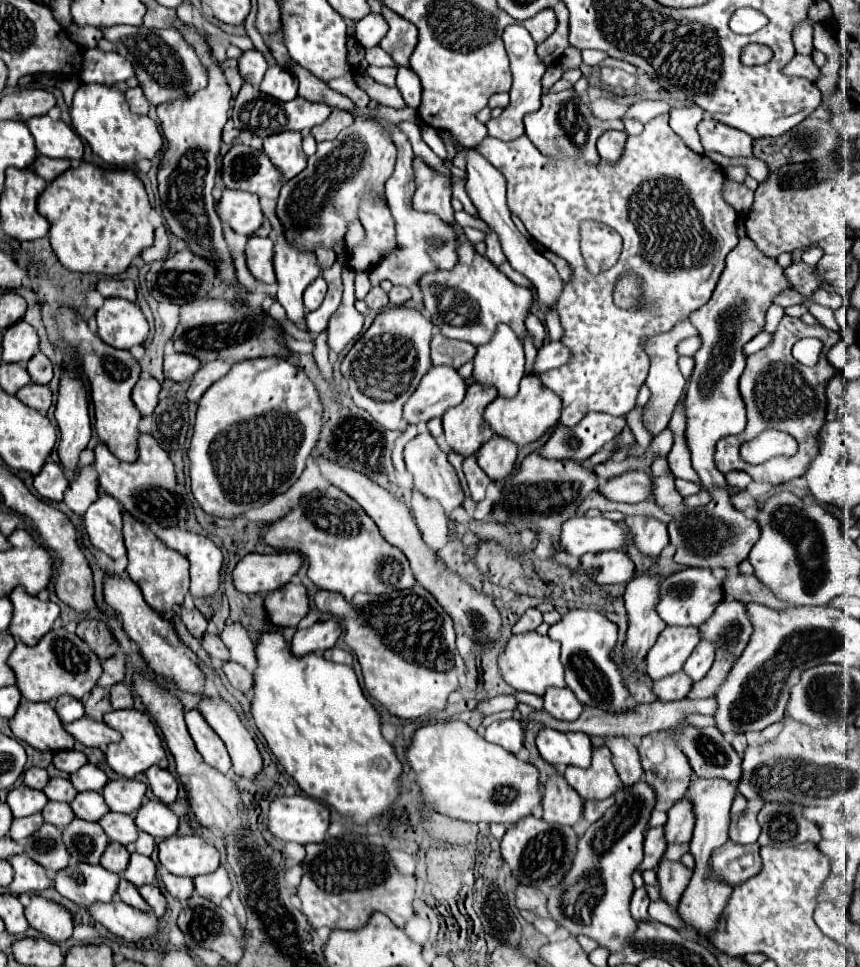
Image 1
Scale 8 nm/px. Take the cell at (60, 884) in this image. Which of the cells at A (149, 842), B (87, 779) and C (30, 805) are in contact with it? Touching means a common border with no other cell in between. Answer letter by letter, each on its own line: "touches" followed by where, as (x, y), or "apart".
A: apart
B: apart
C: apart

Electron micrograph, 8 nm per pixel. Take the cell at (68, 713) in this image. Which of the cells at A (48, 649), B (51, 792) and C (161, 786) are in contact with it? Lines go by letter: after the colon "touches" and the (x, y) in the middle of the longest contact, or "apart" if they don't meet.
A: touches (68, 695)
B: apart
C: apart

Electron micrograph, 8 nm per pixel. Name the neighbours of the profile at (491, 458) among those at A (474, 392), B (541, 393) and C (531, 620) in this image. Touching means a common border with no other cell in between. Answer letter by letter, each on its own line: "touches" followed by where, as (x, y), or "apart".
A: touches (483, 444)
B: touches (507, 440)
C: apart

